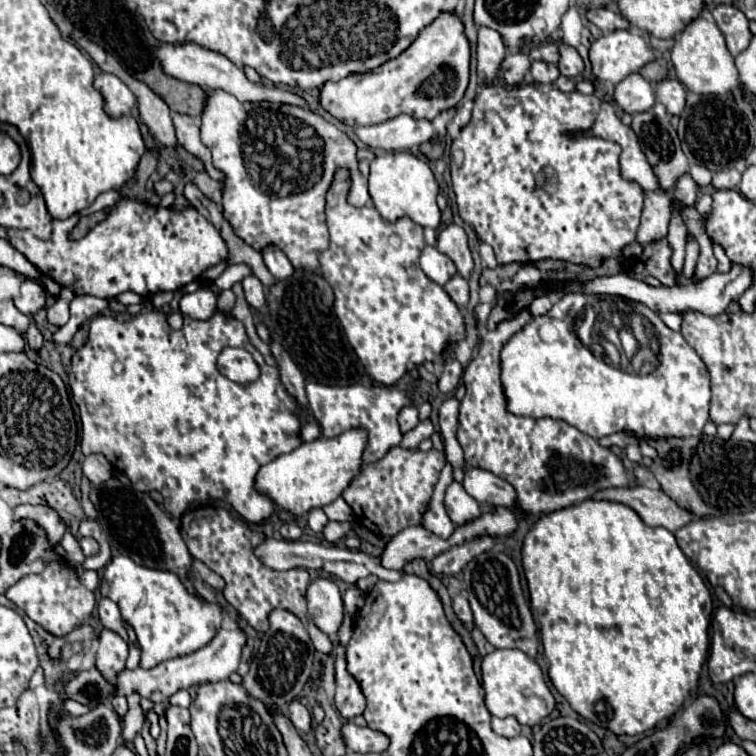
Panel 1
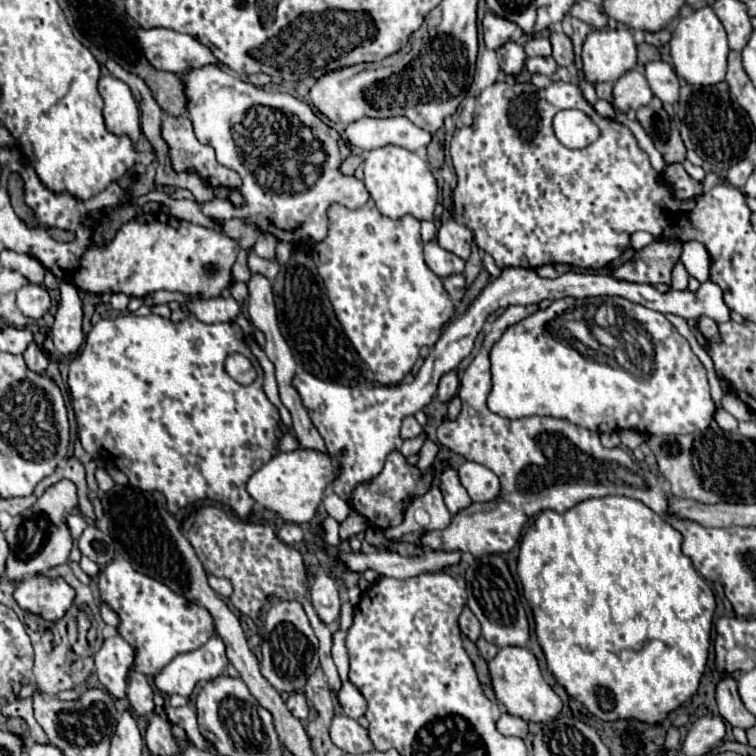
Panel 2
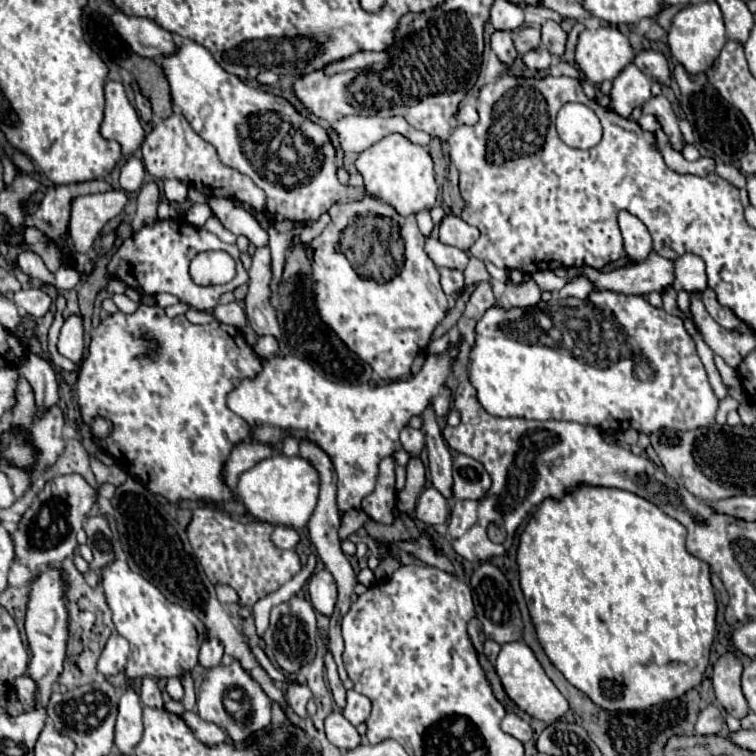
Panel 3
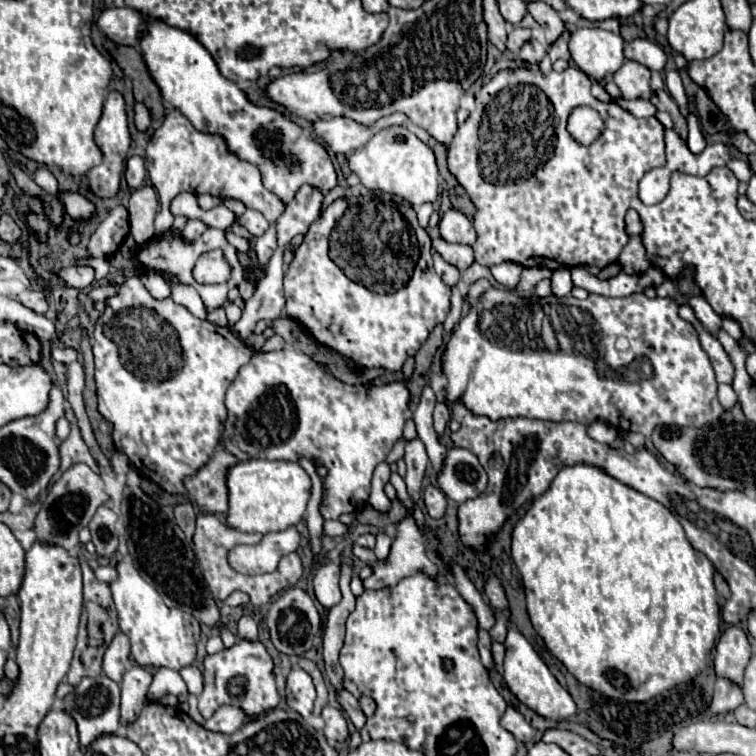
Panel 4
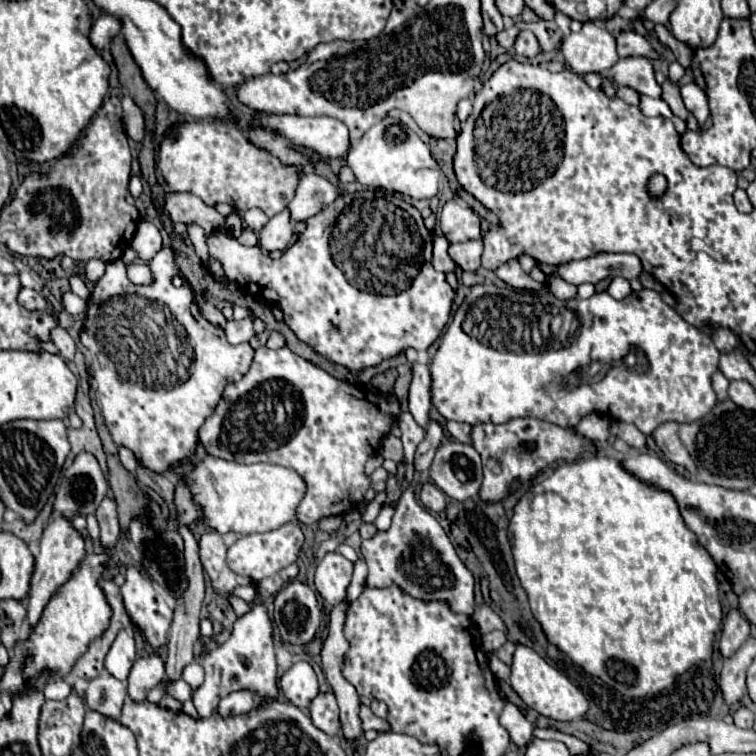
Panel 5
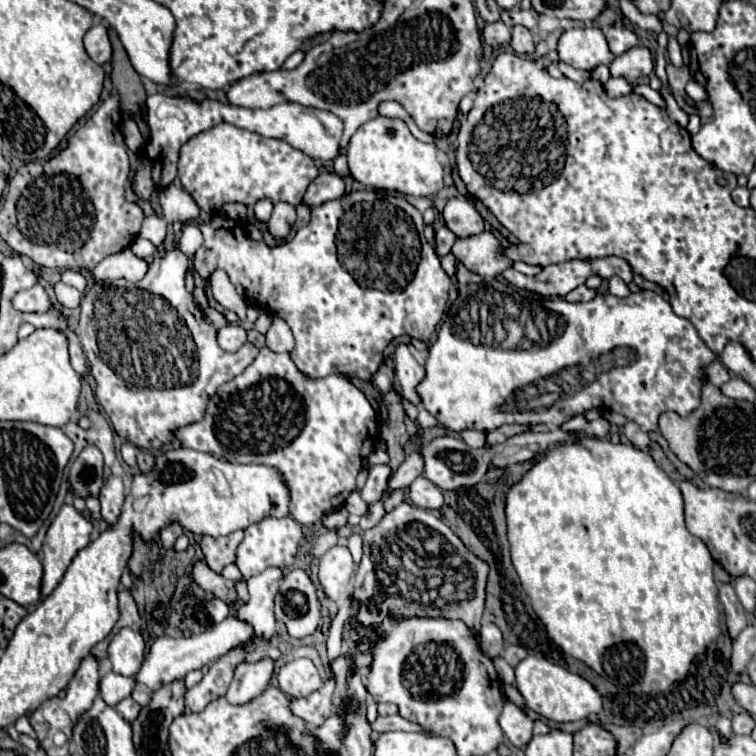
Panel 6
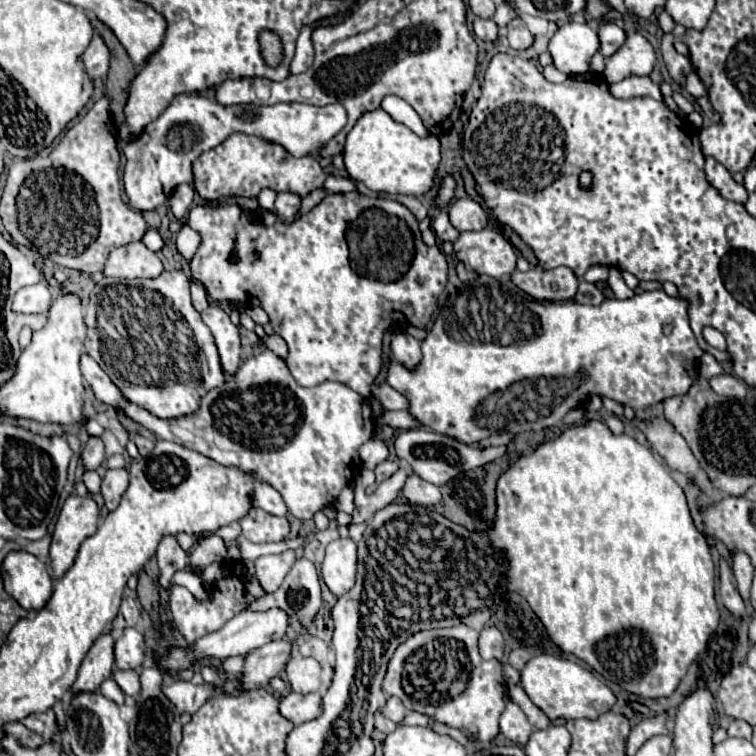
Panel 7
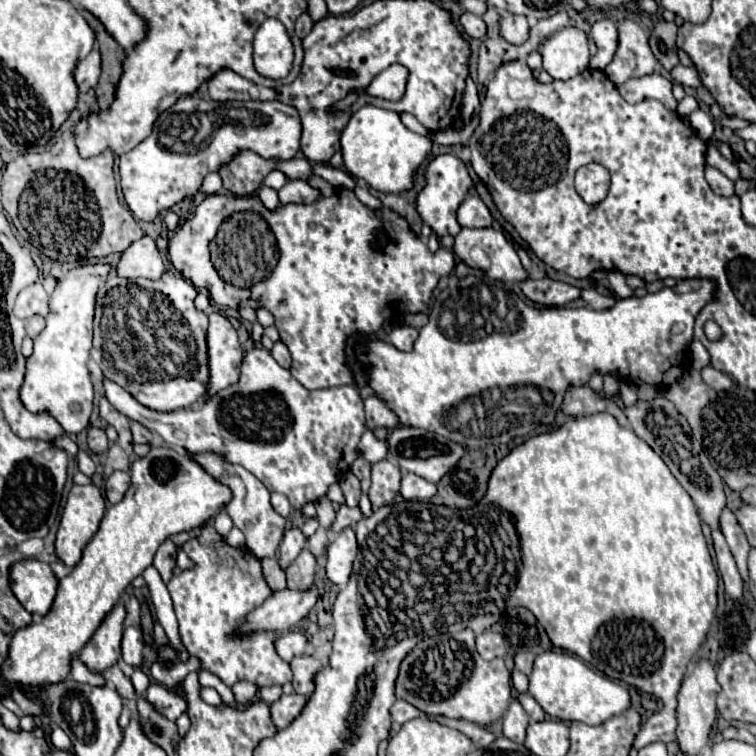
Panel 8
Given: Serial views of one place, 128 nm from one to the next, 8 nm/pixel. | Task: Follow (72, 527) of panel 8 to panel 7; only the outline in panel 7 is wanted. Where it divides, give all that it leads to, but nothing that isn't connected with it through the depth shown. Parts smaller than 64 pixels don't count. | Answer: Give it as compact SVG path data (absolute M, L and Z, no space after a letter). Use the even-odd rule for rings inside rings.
M70 494L62 506L50 544L52 576L60 578L74 564L80 544L96 532L98 506L92 496Z

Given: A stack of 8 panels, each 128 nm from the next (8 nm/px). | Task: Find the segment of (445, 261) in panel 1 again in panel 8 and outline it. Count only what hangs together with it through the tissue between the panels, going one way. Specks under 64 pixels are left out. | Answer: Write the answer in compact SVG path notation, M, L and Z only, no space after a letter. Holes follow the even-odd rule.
M462 228L456 236L454 252L472 268L476 262L470 258L472 248L482 248L490 260L488 276L504 282L524 282L528 280L528 270L522 266L514 246L504 238L502 232L494 228Z

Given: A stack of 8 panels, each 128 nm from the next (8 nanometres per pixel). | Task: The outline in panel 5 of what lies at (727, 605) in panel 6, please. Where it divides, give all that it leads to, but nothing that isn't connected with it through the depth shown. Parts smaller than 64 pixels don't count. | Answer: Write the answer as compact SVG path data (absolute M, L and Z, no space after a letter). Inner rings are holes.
M730 608L722 626L722 638L720 638L722 656L732 656L748 636L750 636L750 622L742 616L738 608Z

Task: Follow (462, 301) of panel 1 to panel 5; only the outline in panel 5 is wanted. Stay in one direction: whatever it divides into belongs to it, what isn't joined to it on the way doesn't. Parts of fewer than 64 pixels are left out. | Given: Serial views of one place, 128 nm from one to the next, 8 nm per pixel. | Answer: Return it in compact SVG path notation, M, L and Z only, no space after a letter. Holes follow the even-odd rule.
M438 234L434 238L434 260L432 260L432 264L440 272L454 272L456 270L456 264L448 254L448 246L450 246L450 242L446 240L444 234Z

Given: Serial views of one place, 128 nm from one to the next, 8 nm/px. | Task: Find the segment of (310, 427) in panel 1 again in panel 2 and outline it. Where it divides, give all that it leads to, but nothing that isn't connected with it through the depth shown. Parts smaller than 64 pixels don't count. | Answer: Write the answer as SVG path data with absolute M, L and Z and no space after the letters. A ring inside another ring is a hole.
M286 432L278 438L278 444L276 444L278 452L292 452L298 448L298 442L296 442L296 436L292 432Z

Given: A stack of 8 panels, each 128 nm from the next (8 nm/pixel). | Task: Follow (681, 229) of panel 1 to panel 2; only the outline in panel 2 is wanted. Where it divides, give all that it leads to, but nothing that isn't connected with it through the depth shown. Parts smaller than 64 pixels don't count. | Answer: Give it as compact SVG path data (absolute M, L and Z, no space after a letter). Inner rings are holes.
M678 262L672 270L672 284L674 290L686 290L688 288L688 272L684 270L684 266Z

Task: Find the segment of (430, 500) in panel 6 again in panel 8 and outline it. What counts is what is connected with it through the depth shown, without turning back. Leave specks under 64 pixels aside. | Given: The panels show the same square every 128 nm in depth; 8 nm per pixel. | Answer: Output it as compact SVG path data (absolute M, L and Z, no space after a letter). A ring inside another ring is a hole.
M408 472L404 478L402 478L402 488L400 488L400 494L406 498L406 500L428 500L430 496L436 494L436 486L412 472Z

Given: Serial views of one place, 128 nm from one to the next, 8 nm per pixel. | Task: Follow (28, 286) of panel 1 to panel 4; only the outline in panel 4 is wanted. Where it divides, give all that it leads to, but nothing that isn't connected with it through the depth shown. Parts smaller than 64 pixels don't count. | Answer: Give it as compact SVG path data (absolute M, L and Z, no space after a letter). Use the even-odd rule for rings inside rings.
M26 290L26 292L18 294L18 300L38 314L44 314L48 310L48 302L44 298L44 292L40 292L40 290Z

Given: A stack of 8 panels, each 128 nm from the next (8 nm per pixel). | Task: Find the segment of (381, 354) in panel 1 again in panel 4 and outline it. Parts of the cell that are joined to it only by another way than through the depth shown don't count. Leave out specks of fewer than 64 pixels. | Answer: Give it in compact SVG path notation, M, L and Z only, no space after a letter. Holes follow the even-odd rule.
M328 206L308 228L304 242L294 250L294 258L284 274L286 316L296 320L318 344L354 360L364 368L400 370L408 356L414 356L428 340L436 324L442 324L450 312L450 288L432 270L432 240L420 226L416 212L400 206L416 230L420 244L420 262L404 290L396 294L376 294L344 278L344 272L328 258L328 236L336 224L334 208Z

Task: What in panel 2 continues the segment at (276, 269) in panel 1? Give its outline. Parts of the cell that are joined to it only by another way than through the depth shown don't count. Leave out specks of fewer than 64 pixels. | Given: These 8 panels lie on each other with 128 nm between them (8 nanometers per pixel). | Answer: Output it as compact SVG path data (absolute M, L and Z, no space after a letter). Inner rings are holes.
M260 234L260 238L254 244L254 252L266 260L274 258L274 248L276 248L276 238L272 234Z

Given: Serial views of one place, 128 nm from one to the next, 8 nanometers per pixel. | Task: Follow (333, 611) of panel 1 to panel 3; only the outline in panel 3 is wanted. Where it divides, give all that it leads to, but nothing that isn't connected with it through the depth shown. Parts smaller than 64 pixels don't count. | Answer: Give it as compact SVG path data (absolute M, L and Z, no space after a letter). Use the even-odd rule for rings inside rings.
M328 570L314 572L312 578L308 580L308 588L310 588L312 606L320 614L330 616L336 604L336 580L332 578L332 574Z

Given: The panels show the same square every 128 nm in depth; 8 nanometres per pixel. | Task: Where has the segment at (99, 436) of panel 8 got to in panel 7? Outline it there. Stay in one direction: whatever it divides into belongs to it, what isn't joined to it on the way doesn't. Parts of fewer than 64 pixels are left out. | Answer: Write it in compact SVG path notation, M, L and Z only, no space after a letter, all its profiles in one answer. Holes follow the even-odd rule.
M90 436L84 450L82 450L82 460L84 460L84 468L88 470L96 470L106 458L106 452L104 452L104 442L96 436Z

